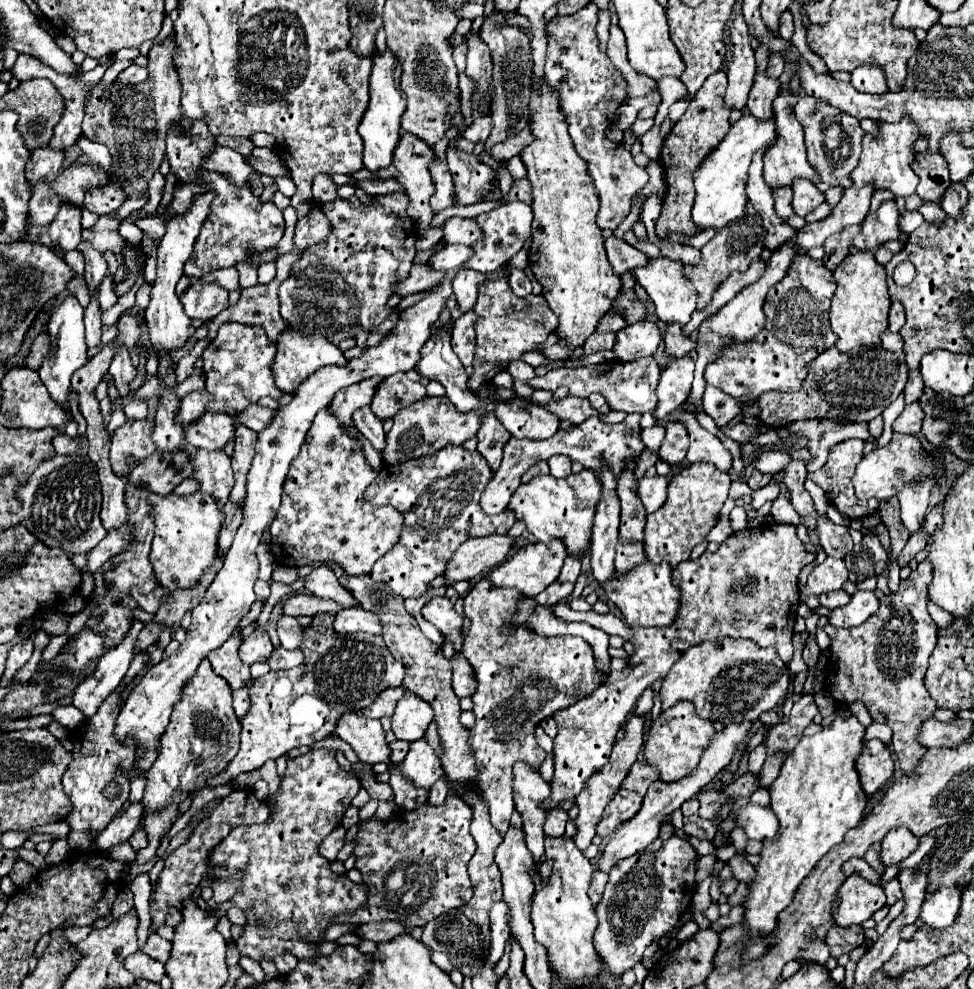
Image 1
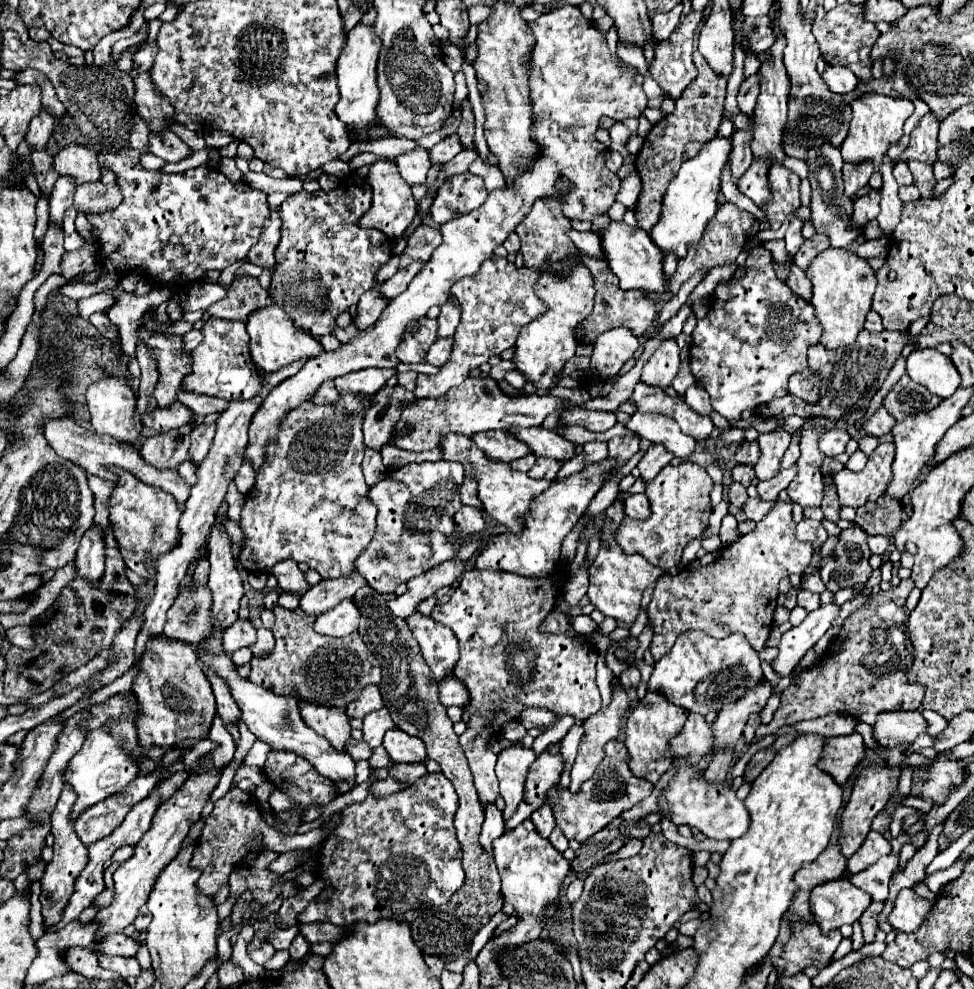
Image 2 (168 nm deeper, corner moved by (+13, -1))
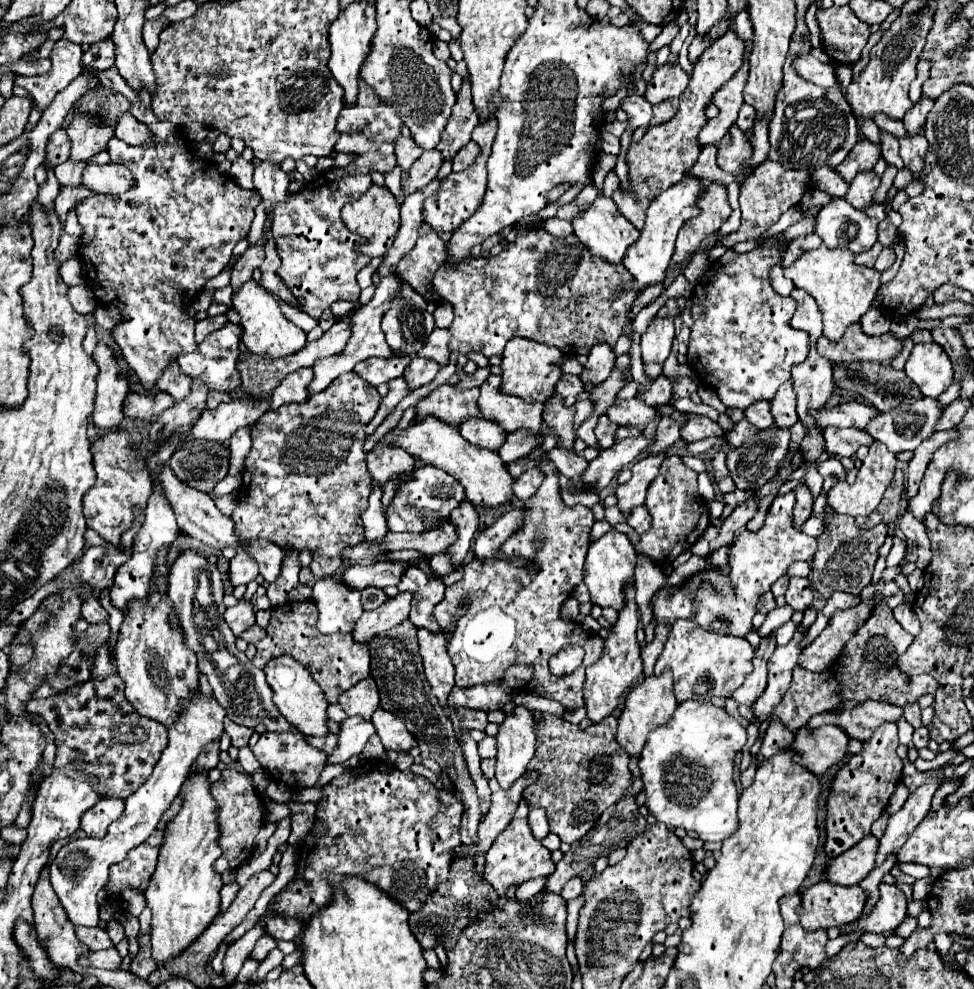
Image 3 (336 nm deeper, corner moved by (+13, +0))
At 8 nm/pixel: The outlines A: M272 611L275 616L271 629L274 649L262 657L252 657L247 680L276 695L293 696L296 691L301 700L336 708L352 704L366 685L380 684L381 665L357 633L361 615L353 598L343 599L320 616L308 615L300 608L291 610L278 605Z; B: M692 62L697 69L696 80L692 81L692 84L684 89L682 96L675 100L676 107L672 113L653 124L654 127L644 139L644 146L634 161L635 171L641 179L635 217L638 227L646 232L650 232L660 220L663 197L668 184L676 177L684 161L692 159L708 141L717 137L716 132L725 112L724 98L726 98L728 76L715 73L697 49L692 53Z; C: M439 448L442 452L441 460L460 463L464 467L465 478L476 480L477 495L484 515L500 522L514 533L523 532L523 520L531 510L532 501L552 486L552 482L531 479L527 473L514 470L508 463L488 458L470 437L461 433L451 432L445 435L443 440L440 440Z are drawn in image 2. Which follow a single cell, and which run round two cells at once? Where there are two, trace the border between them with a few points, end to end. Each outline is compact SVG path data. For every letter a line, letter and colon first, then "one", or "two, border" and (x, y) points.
A: two, border (316, 616), (313, 628), (324, 635), (344, 636), (354, 631), (356, 632)
B: one
C: one

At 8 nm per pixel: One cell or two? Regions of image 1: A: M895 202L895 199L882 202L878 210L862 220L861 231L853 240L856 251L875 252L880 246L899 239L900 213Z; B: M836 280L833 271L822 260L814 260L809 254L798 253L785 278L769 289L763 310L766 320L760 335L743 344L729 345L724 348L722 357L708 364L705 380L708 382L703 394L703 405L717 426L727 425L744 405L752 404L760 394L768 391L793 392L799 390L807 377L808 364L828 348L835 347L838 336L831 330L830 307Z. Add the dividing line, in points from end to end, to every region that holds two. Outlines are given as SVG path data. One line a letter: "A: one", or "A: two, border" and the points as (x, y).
A: one
B: two, border (708, 385), (715, 385), (738, 399), (743, 405)

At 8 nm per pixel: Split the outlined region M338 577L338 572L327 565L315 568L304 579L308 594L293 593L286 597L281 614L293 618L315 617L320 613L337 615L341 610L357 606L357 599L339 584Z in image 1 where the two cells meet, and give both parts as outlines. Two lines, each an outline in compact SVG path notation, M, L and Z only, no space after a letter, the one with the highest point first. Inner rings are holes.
M327 565L319 566L304 579L304 588L308 590L308 593L317 597L336 600L337 604L340 604L344 609L357 606L357 599L353 597L350 590L339 584L338 577L338 572L333 571Z
M293 593L286 597L284 603L281 614L292 616L293 618L304 615L315 617L320 615L320 613L337 615L339 611L344 610L340 604L337 604L336 600L317 597L310 593Z

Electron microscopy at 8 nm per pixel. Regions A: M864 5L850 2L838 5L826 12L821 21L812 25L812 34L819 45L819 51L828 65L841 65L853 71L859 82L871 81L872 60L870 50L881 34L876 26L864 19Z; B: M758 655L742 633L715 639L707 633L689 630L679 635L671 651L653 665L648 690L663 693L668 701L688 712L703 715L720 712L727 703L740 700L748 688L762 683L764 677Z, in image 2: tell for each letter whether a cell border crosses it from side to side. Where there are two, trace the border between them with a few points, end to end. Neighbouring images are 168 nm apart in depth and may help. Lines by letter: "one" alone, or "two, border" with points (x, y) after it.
A: one
B: one

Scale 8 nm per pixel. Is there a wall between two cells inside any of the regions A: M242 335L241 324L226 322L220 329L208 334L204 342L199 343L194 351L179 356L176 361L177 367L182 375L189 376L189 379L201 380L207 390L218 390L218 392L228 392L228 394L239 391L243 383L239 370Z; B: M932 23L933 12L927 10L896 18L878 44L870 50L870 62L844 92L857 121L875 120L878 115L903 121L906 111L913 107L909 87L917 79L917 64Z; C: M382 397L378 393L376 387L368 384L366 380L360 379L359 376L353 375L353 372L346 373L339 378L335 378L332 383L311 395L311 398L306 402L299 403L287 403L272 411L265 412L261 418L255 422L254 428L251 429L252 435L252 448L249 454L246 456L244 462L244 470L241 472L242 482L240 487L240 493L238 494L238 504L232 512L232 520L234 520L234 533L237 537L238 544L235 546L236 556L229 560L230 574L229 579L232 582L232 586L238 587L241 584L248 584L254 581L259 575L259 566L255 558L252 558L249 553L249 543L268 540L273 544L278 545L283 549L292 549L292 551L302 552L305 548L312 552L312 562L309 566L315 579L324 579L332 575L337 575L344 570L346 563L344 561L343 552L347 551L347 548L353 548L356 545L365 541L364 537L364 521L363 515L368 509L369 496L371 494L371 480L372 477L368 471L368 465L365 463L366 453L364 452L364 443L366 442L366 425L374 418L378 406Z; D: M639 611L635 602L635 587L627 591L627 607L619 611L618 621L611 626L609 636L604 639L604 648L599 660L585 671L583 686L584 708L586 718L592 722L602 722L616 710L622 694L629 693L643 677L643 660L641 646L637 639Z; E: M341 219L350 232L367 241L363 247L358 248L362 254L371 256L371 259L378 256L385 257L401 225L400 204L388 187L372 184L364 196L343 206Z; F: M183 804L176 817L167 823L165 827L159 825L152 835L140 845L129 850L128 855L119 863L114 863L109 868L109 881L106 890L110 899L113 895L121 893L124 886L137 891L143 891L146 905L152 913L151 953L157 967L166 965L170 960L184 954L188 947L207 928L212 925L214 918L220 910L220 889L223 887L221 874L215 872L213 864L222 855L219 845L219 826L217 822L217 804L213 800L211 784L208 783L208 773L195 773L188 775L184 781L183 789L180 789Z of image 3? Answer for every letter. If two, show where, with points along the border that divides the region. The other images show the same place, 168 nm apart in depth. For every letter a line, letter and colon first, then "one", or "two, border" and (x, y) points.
A: one
B: one
C: one
D: one
E: one
F: two, border (164, 827), (156, 864), (144, 891)

